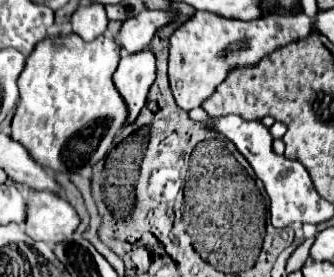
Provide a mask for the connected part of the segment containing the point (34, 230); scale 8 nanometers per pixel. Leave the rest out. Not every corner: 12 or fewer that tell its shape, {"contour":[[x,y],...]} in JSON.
{"contour":[[26,190],[30,238],[58,244],[80,218],[64,198]]}

